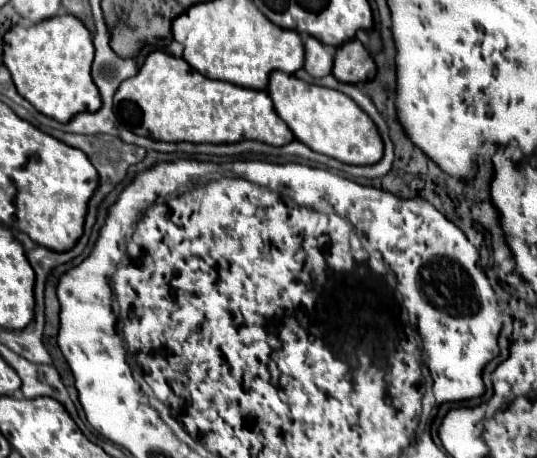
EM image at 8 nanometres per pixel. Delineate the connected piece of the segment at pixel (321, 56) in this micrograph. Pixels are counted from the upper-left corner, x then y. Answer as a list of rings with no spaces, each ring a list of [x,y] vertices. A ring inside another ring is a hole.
[[[305,37],[305,65],[303,65],[303,69],[313,77],[329,75],[331,67],[333,67],[333,54],[336,48],[328,46],[328,50],[321,41],[317,41],[313,37]]]

